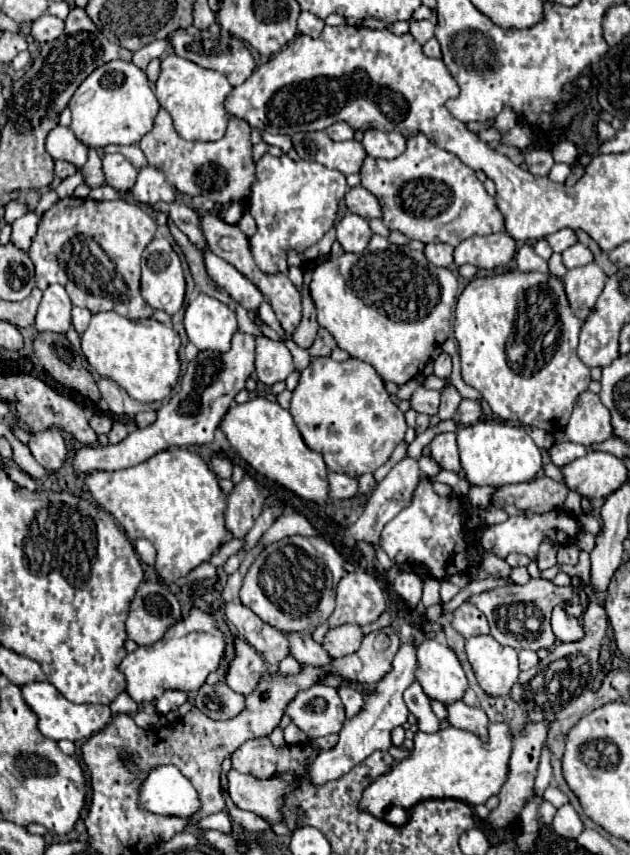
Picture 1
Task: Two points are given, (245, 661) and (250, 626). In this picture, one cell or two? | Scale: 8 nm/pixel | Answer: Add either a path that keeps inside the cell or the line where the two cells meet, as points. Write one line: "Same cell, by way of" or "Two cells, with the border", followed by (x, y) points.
Two cells, with the border (236, 637), (246, 640), (252, 647), (255, 647), (256, 651), (262, 655), (270, 668)

